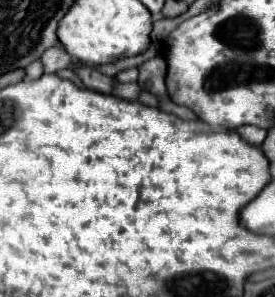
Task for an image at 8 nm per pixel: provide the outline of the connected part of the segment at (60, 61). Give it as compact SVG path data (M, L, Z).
M53 46L49 50L43 52L41 56L41 64L43 64L43 74L55 74L59 70L71 68L71 56L67 54L67 50L63 50L63 46Z

